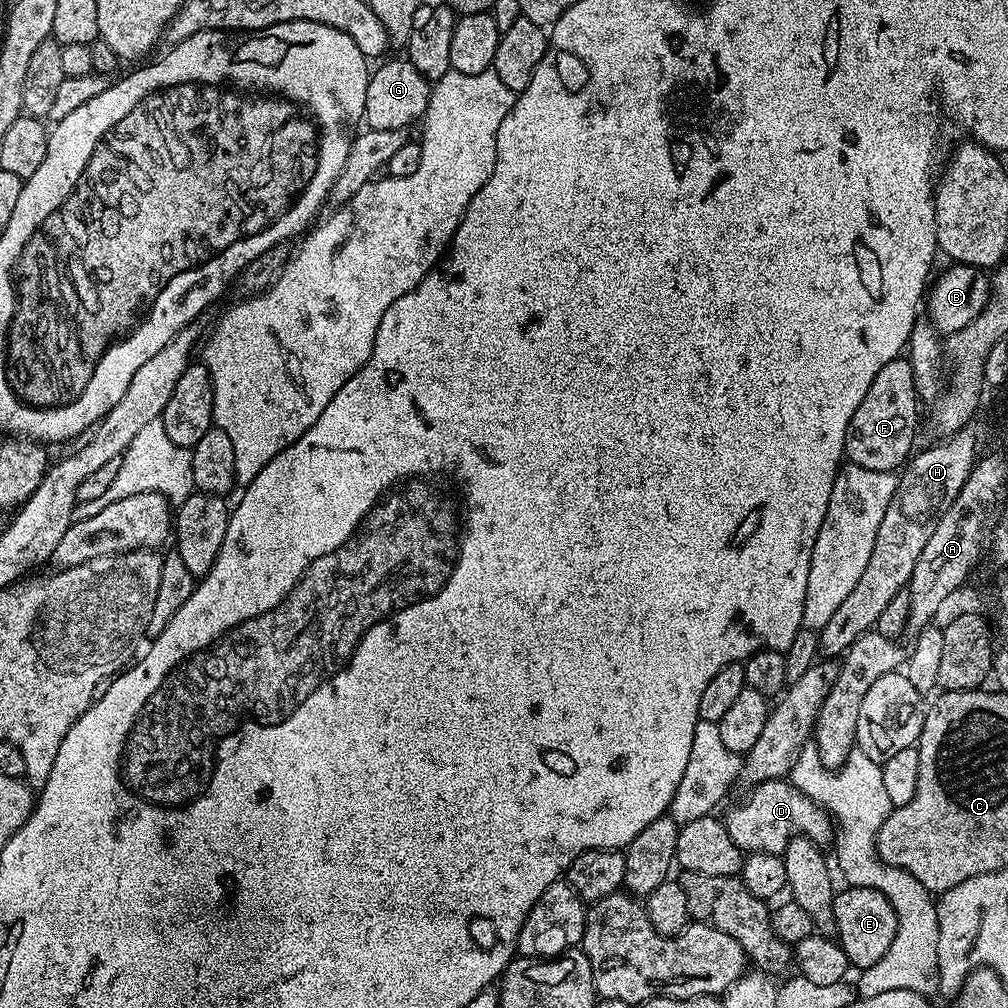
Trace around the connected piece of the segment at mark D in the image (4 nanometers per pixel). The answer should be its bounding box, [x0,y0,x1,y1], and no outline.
[726,779,834,853]

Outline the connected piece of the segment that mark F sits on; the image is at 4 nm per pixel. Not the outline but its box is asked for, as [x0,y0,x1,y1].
[844,358,916,472]

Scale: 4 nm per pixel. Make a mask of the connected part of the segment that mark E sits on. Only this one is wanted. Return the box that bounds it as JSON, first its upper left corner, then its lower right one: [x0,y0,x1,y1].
[832,886,898,970]

